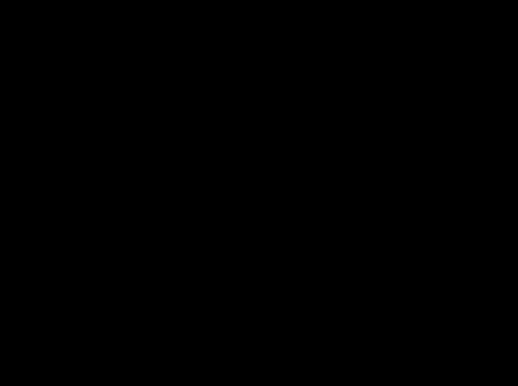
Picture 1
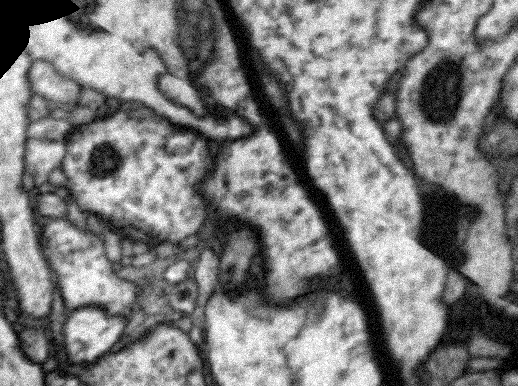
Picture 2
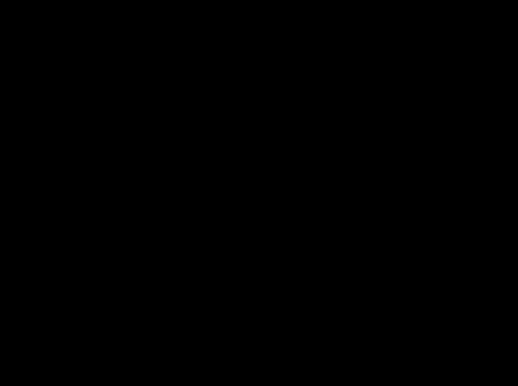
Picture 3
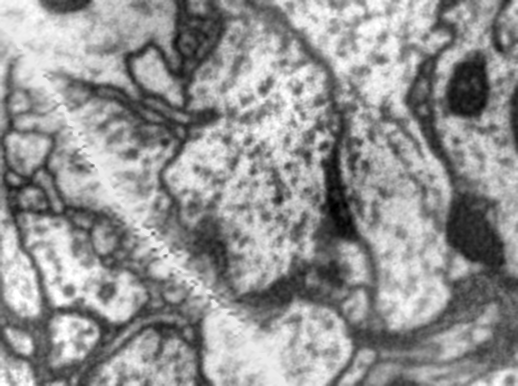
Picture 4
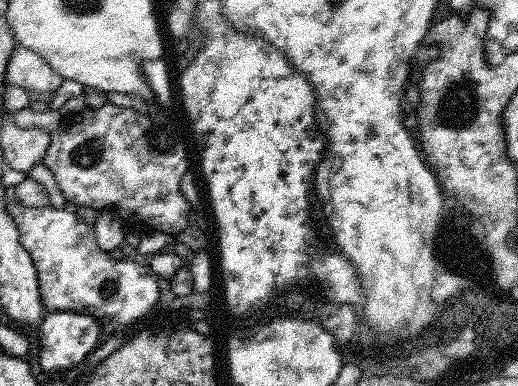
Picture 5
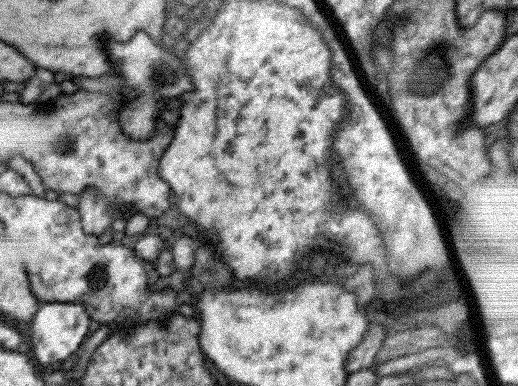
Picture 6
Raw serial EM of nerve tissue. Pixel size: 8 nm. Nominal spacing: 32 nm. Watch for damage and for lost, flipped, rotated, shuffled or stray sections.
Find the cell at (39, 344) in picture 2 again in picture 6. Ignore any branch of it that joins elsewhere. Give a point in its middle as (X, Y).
(10, 339)

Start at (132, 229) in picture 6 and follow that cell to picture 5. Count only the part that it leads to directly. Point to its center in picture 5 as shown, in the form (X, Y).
(151, 244)

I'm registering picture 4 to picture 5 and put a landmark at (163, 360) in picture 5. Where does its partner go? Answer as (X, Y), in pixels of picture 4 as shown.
(153, 366)

